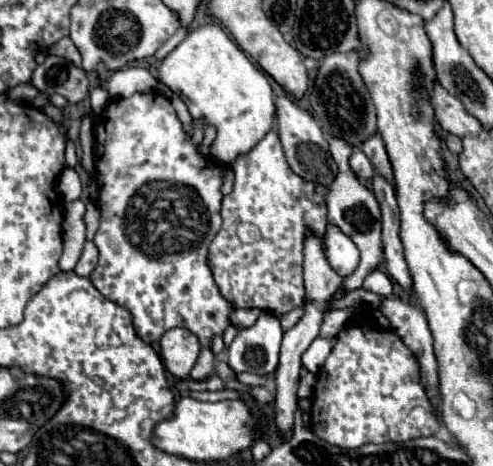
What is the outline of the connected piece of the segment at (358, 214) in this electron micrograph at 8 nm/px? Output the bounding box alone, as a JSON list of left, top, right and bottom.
[326,139,384,291]

